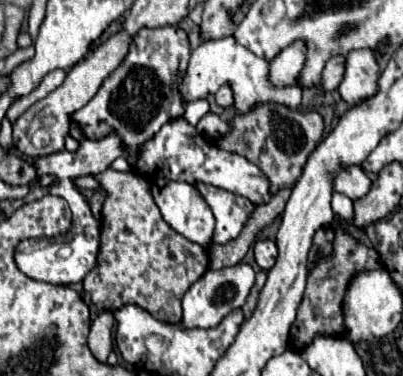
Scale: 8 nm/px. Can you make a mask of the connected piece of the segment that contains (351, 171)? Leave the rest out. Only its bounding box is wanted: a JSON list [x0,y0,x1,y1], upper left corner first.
[333,166,371,200]

